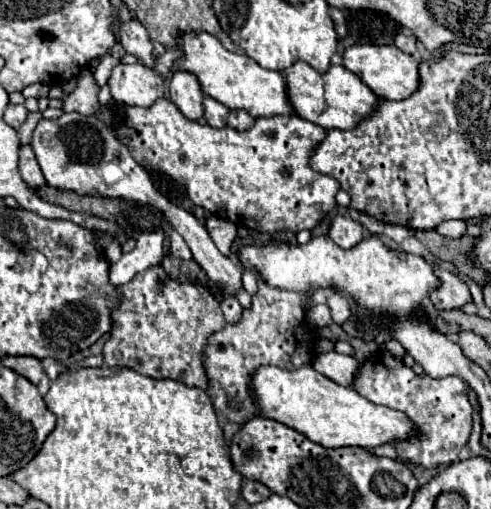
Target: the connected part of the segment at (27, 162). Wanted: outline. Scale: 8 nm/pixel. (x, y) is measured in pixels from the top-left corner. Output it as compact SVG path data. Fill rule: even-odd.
M22 145L18 169L20 169L22 179L24 179L30 187L42 187L42 185L46 185L46 179L44 179L42 171L40 171L40 167L38 167L38 163L36 163L36 157L34 157L34 151L32 151L30 145Z

